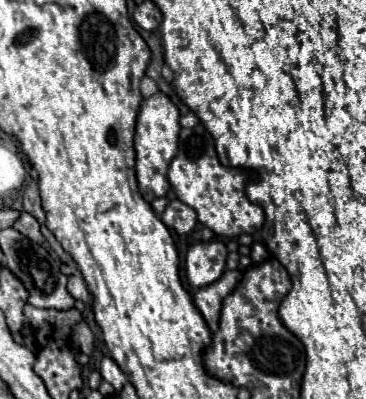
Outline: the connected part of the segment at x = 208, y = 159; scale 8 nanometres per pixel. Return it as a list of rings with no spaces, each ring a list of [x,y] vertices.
[[[203,126],[181,130],[179,152],[169,164],[167,178],[177,198],[191,206],[197,212],[199,222],[203,222],[219,236],[253,234],[265,222],[263,208],[253,204],[245,194],[245,186],[251,182],[249,170],[223,166],[217,158],[215,140]]]

